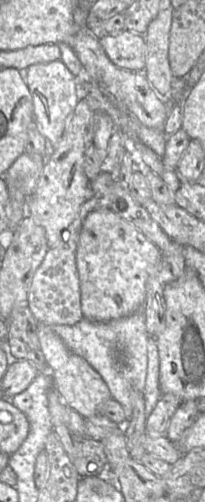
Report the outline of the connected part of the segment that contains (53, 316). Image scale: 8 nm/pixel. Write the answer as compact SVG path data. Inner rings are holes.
M107 168L90 181L93 196L80 207L77 216L61 234L55 247L49 248L42 263L35 271L27 293L27 306L40 324L75 325L82 318L80 283L76 264L76 251L79 235L87 215L93 211L110 209L112 176Z

